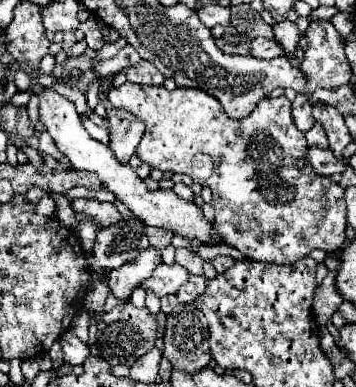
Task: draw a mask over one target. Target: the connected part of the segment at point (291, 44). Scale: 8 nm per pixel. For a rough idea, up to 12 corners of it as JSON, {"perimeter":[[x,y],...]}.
{"perimeter":[[291,20],[273,22],[275,40],[293,54],[299,44],[299,28]]}

